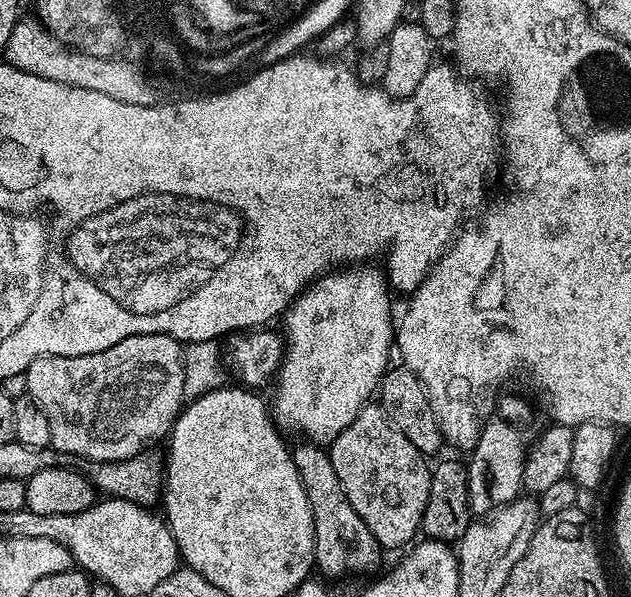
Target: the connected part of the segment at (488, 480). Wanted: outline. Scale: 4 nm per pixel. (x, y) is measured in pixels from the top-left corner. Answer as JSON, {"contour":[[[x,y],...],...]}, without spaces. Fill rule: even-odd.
{"contour":[[[493,415],[481,427],[477,436],[477,444],[468,454],[467,491],[469,492],[469,508],[474,514],[488,515],[494,509],[516,501],[522,490],[521,479],[525,470],[526,452],[531,444],[531,436],[517,421],[508,421],[505,417]]]}

